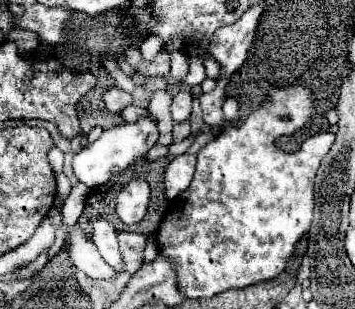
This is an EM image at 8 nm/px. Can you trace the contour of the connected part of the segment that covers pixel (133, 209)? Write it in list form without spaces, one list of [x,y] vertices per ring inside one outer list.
[[[132,178],[116,198],[116,214],[124,224],[136,224],[146,214],[150,202],[150,186],[142,178]]]

